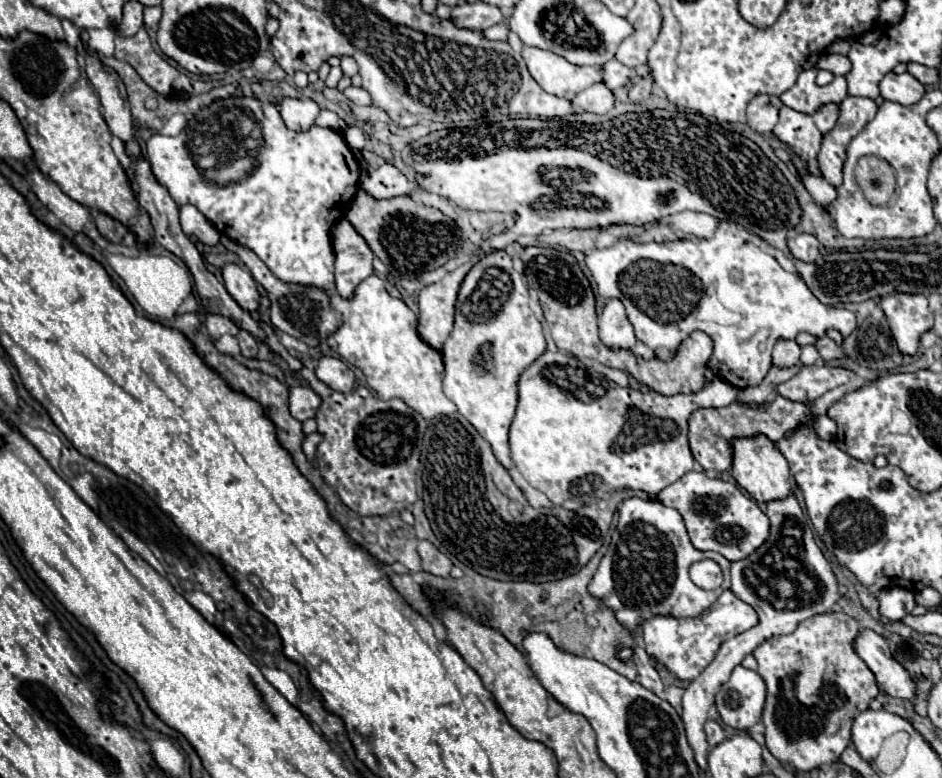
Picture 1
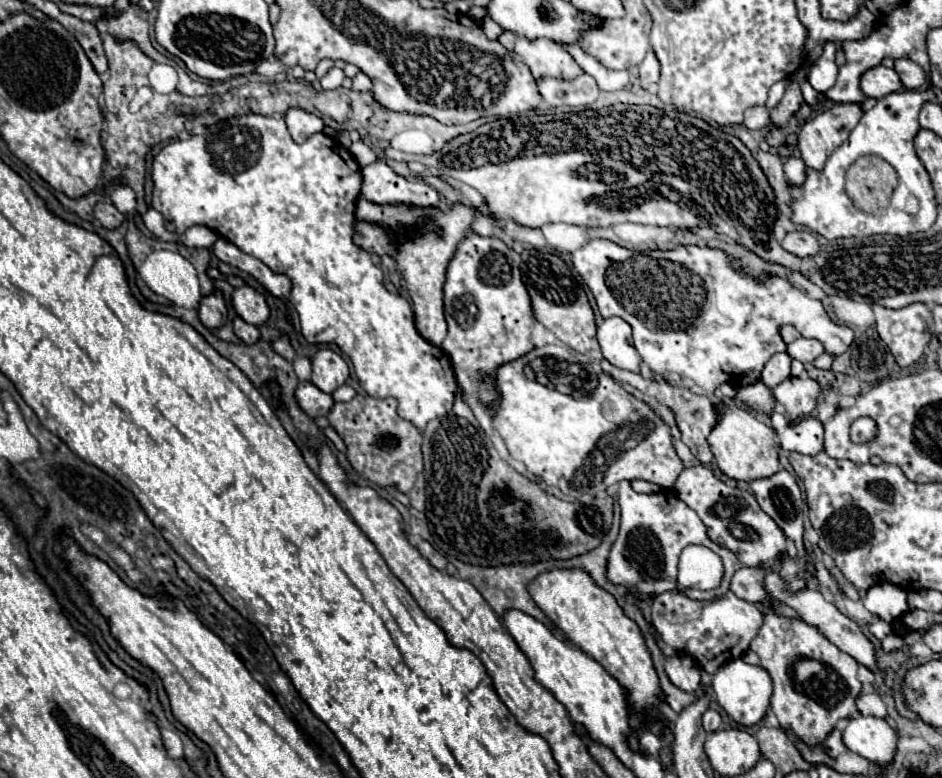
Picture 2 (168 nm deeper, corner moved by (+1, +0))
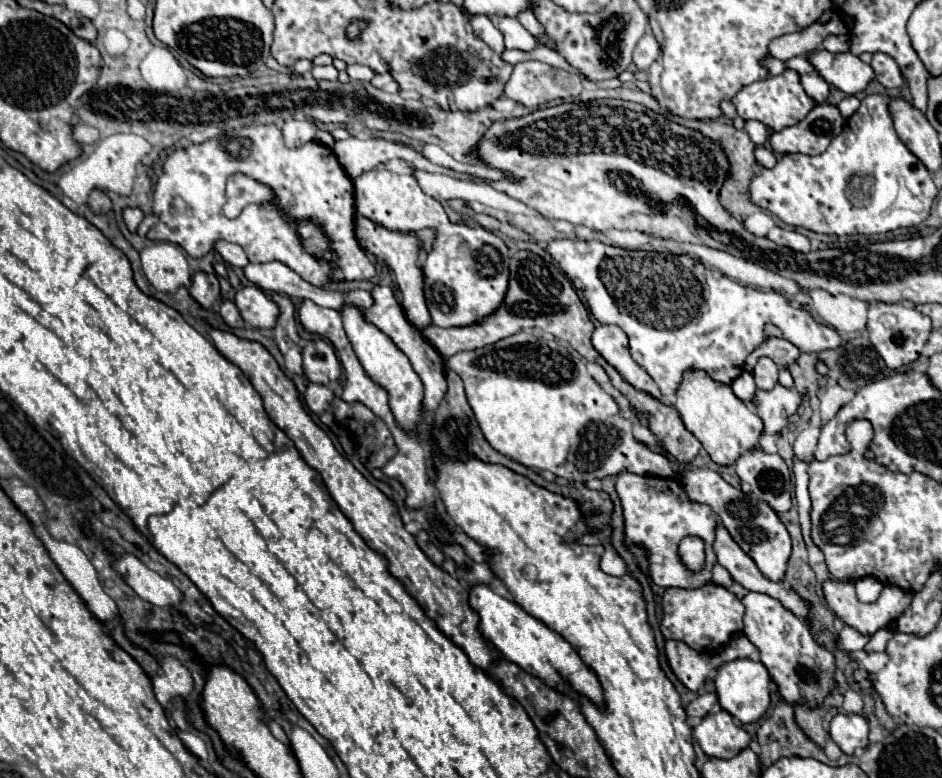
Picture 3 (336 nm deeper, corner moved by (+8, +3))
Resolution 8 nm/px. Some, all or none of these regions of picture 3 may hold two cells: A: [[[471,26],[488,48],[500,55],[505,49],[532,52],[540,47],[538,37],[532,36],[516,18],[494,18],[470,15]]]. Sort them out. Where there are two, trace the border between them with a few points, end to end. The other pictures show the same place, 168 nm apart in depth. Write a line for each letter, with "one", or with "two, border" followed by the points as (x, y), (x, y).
A: two, border (493, 20), (503, 37), (503, 46), (505, 48)

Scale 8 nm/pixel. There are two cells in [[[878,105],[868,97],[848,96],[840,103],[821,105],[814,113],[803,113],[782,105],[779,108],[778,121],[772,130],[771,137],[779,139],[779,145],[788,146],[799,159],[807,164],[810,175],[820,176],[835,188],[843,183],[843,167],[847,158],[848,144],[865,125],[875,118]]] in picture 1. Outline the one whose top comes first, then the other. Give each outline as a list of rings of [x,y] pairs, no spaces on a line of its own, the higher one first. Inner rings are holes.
[[[848,96],[839,107],[840,114],[836,119],[836,125],[823,136],[816,160],[820,174],[835,188],[843,183],[843,167],[848,144],[875,118],[878,110],[874,99],[868,97]]]
[[[827,103],[821,105],[814,113],[803,113],[795,111],[795,109],[782,105],[779,108],[778,121],[775,128],[772,130],[771,137],[779,139],[779,145],[788,146],[799,159],[807,164],[807,172],[810,175],[820,176],[819,164],[816,162],[820,151],[820,144],[823,141],[823,136],[831,131],[836,125],[836,119],[839,117],[840,107],[837,103]]]

